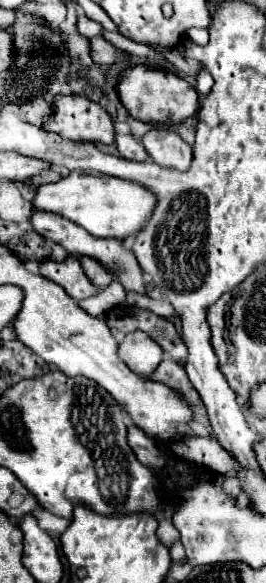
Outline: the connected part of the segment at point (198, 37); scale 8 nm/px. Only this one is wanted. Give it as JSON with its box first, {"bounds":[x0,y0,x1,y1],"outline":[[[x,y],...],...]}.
{"bounds":[186,28,209,46],"outline":[[[190,28],[186,31],[188,39],[200,46],[205,46],[209,42],[208,29],[203,28]]]}

